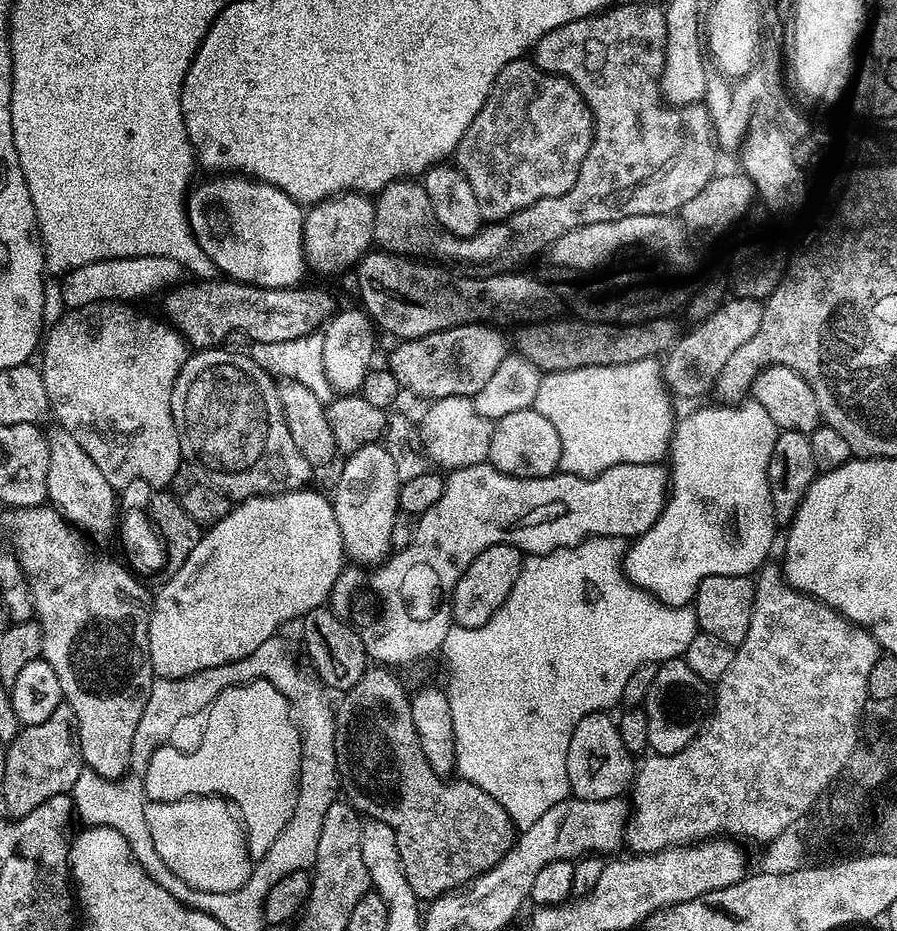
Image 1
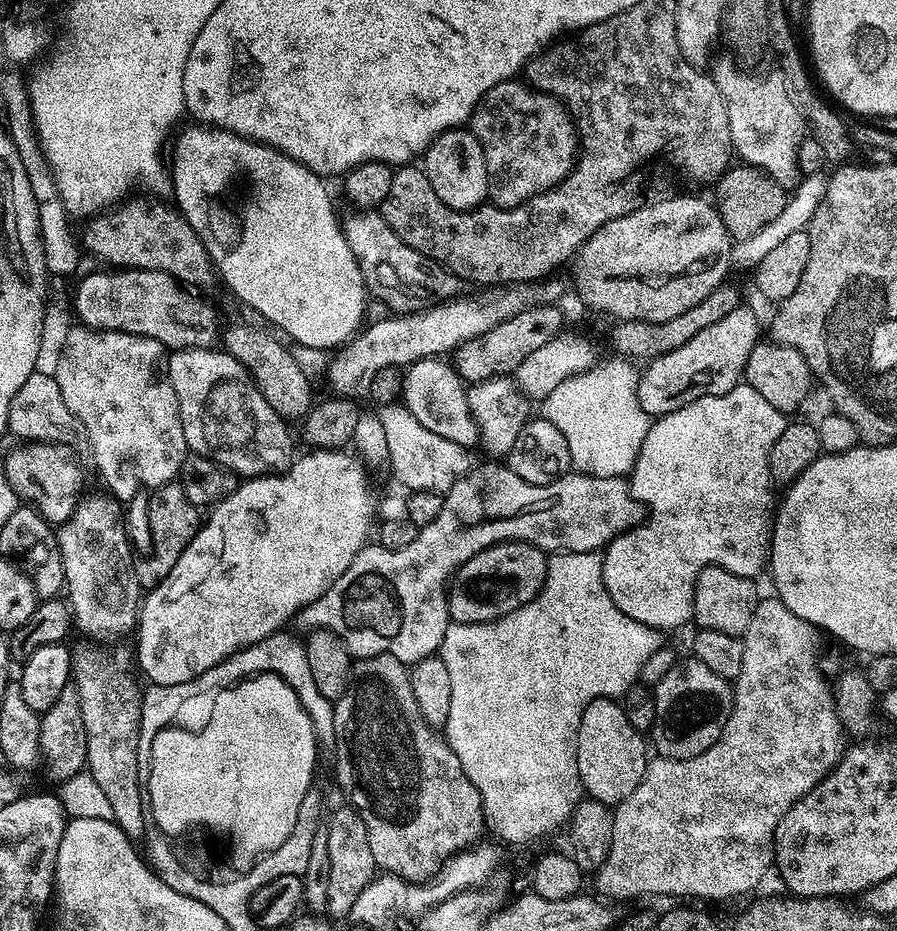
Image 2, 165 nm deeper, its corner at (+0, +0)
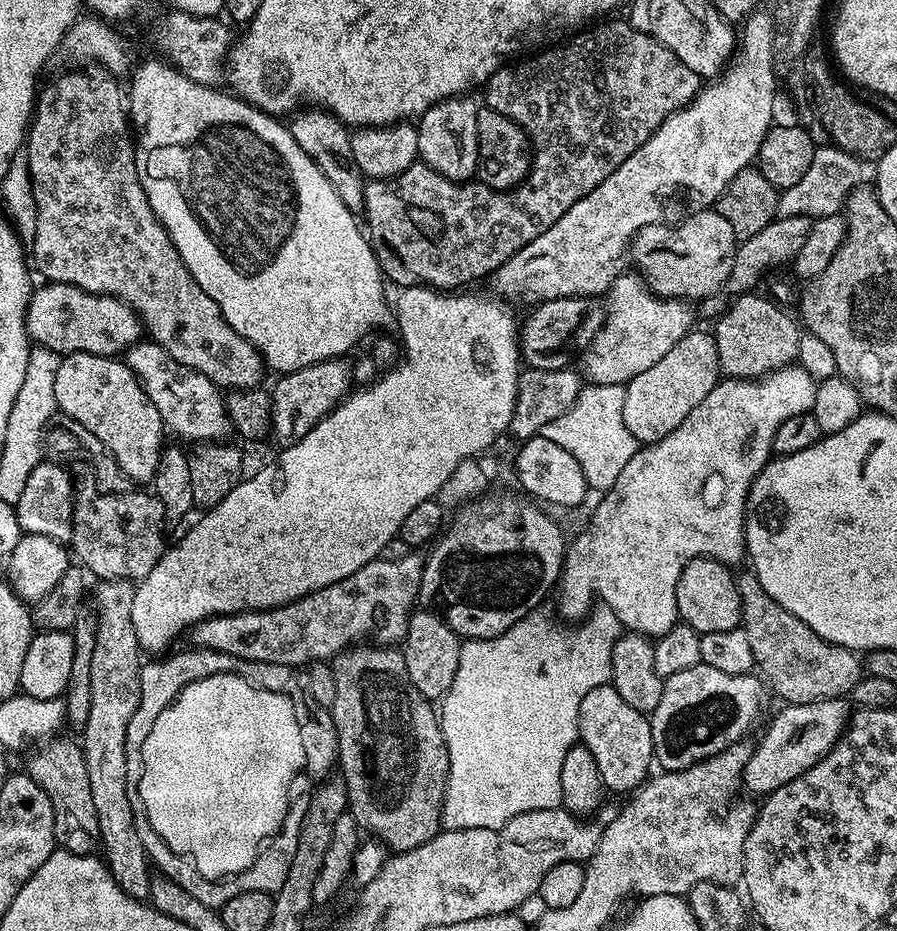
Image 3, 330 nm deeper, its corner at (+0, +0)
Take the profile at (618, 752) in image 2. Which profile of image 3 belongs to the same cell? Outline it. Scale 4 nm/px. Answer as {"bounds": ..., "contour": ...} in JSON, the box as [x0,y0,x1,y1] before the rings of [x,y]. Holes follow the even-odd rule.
{"bounds":[578,683,653,793],"contour":[[[611,683],[598,686],[582,698],[578,706],[579,743],[594,754],[598,770],[602,773],[602,782],[609,793],[635,793],[641,784],[649,779],[648,767],[653,767],[652,722],[645,713],[634,710],[618,694]]]}

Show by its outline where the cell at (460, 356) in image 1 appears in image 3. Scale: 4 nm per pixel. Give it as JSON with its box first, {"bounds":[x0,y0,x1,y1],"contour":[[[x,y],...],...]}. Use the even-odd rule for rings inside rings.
{"bounds":[520,296,605,370],"contour":[[[567,296],[543,301],[531,309],[528,321],[523,321],[520,333],[520,354],[528,368],[554,370],[567,368],[589,346],[598,330],[604,326],[605,305],[587,296]],[[600,303],[600,304],[599,304]],[[573,359],[573,360],[572,360]],[[572,360],[572,361],[568,361]]]}

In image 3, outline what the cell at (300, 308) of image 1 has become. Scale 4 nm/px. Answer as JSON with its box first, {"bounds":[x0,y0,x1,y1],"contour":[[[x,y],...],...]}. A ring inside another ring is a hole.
{"bounds":[26,284,142,357],"contour":[[[53,284],[37,287],[28,298],[26,326],[33,345],[49,348],[66,357],[71,352],[89,352],[99,356],[119,357],[121,353],[141,343],[142,325],[139,316],[117,296],[87,292],[73,284]]]}

